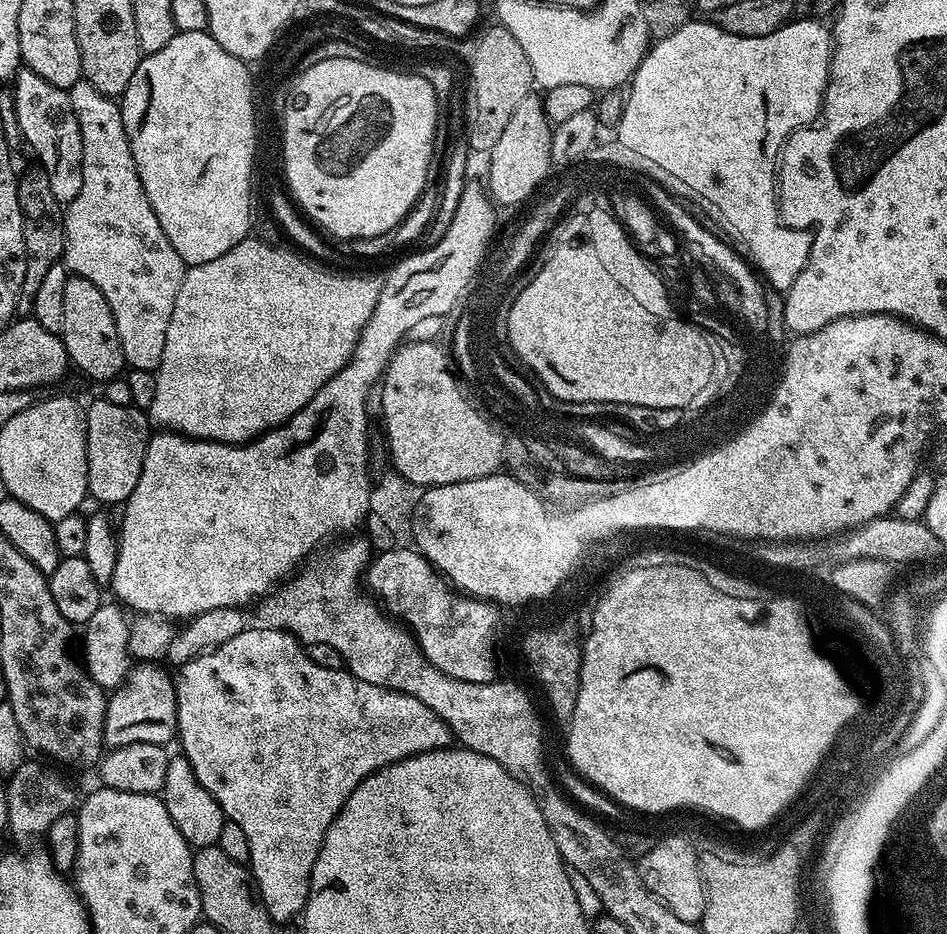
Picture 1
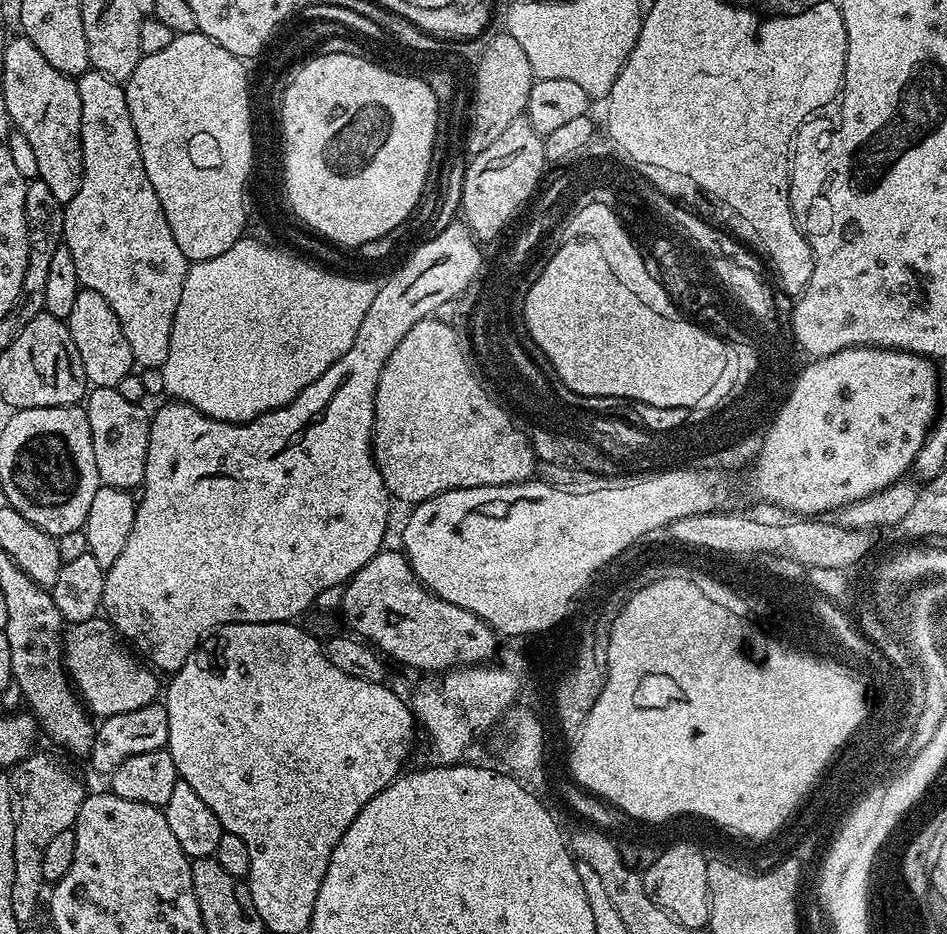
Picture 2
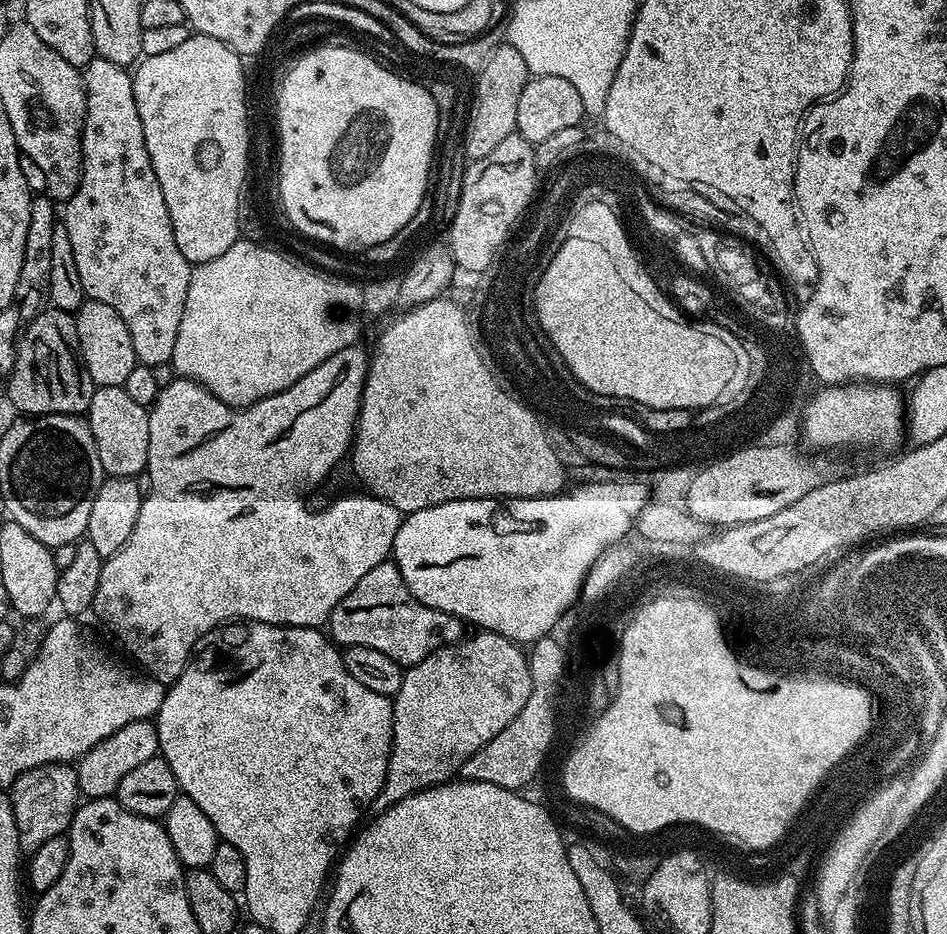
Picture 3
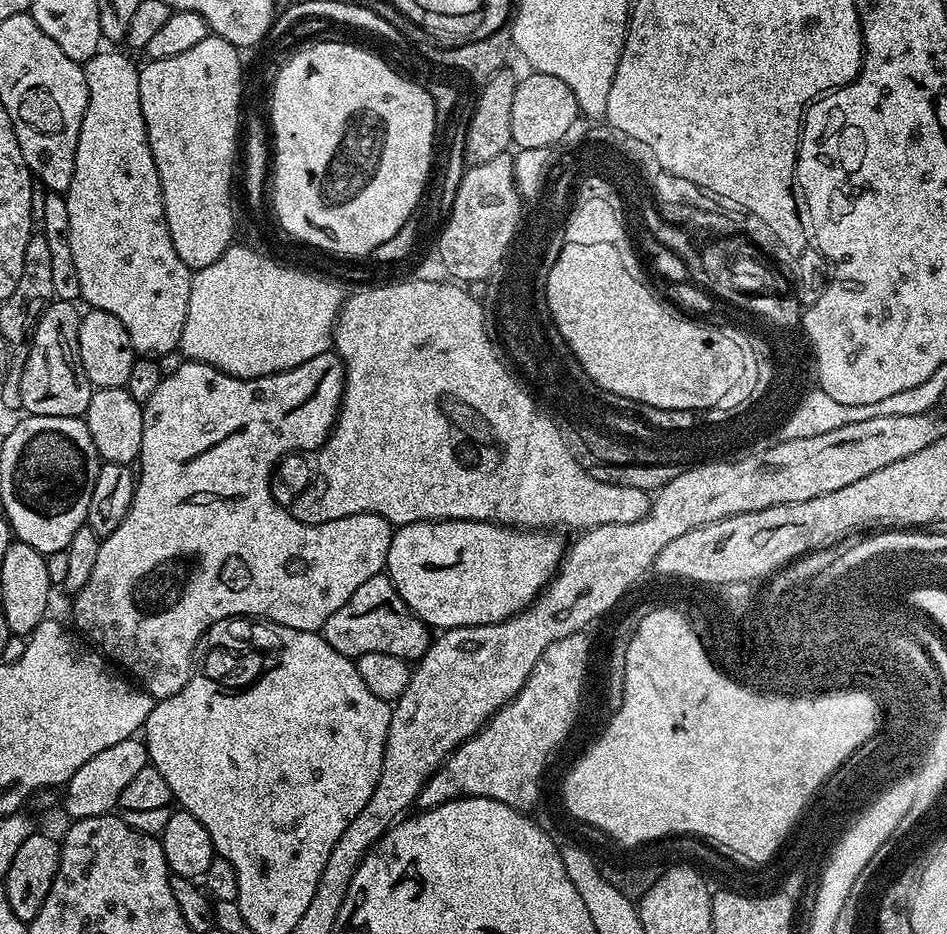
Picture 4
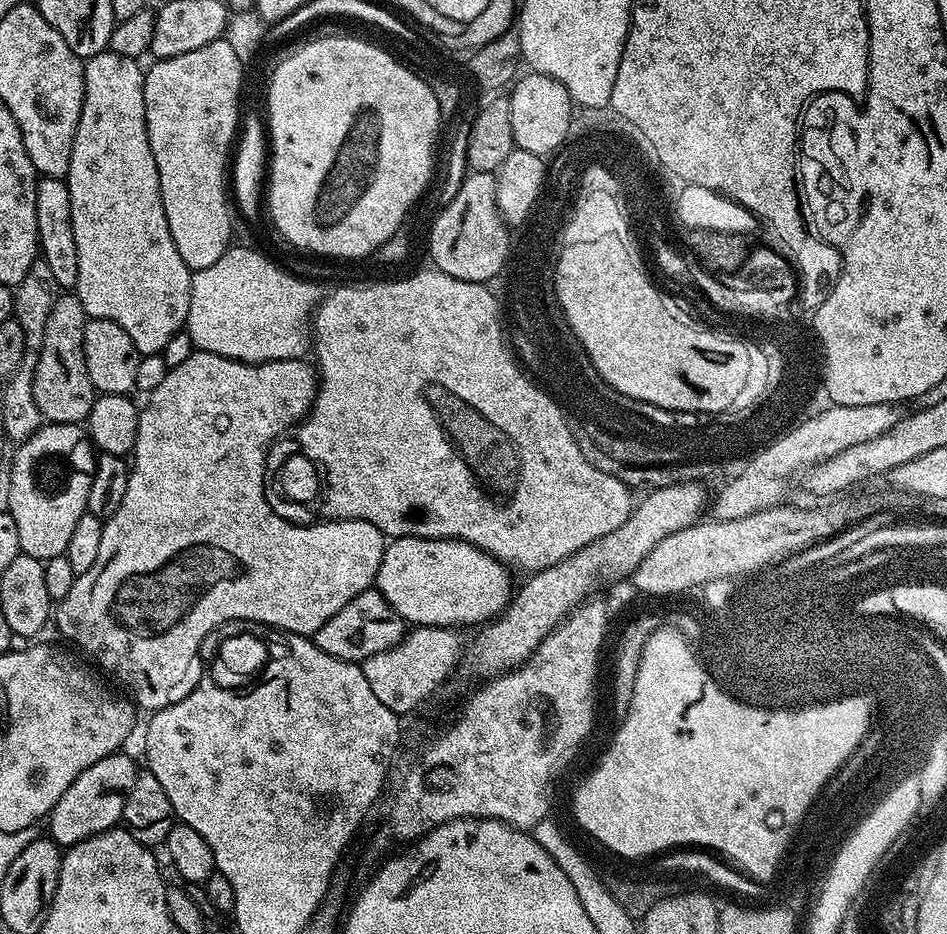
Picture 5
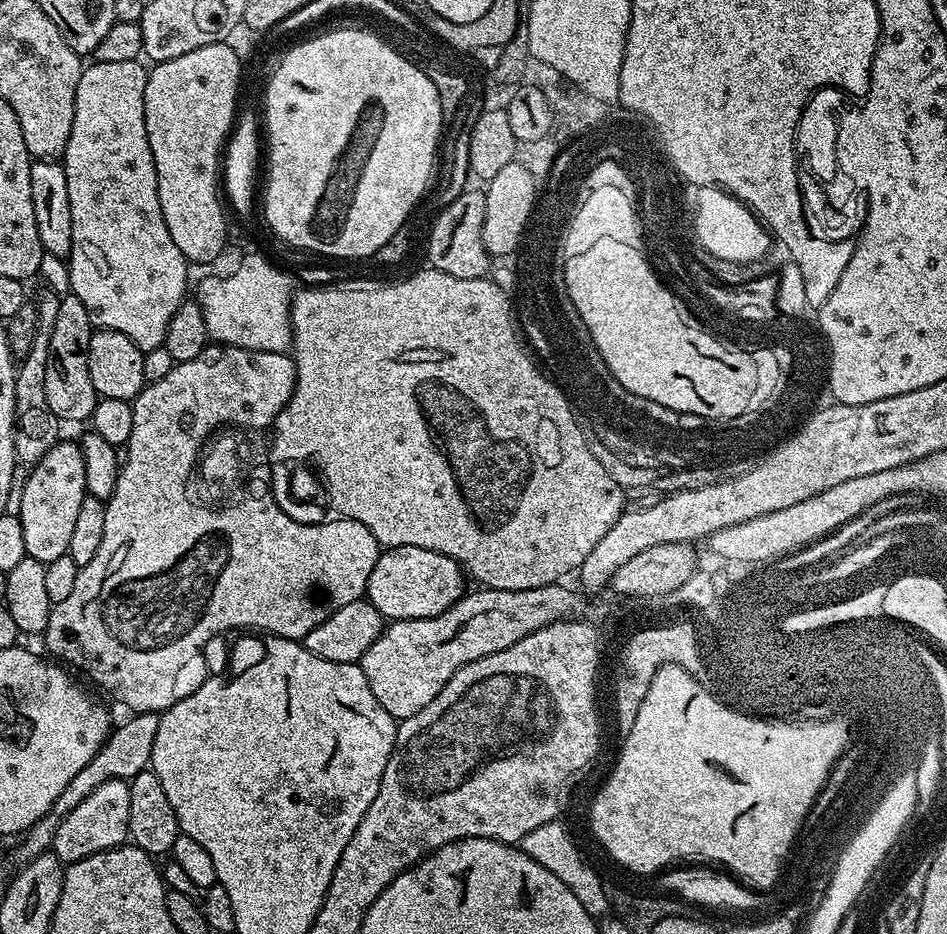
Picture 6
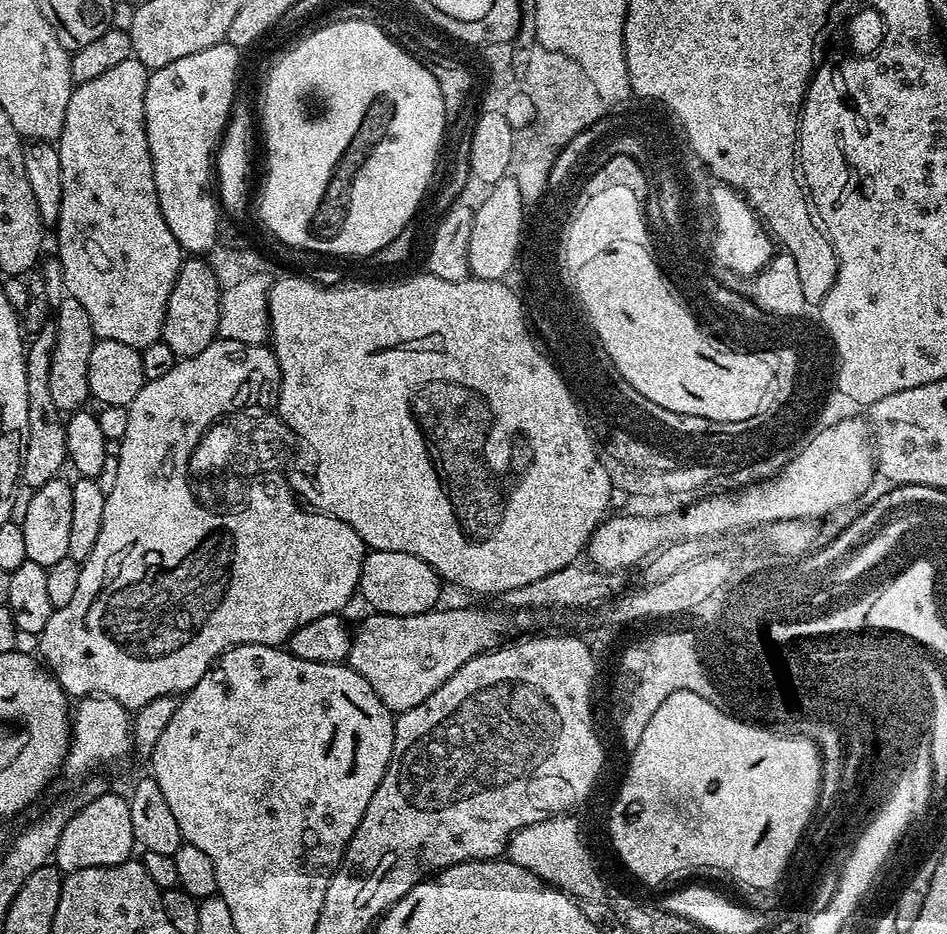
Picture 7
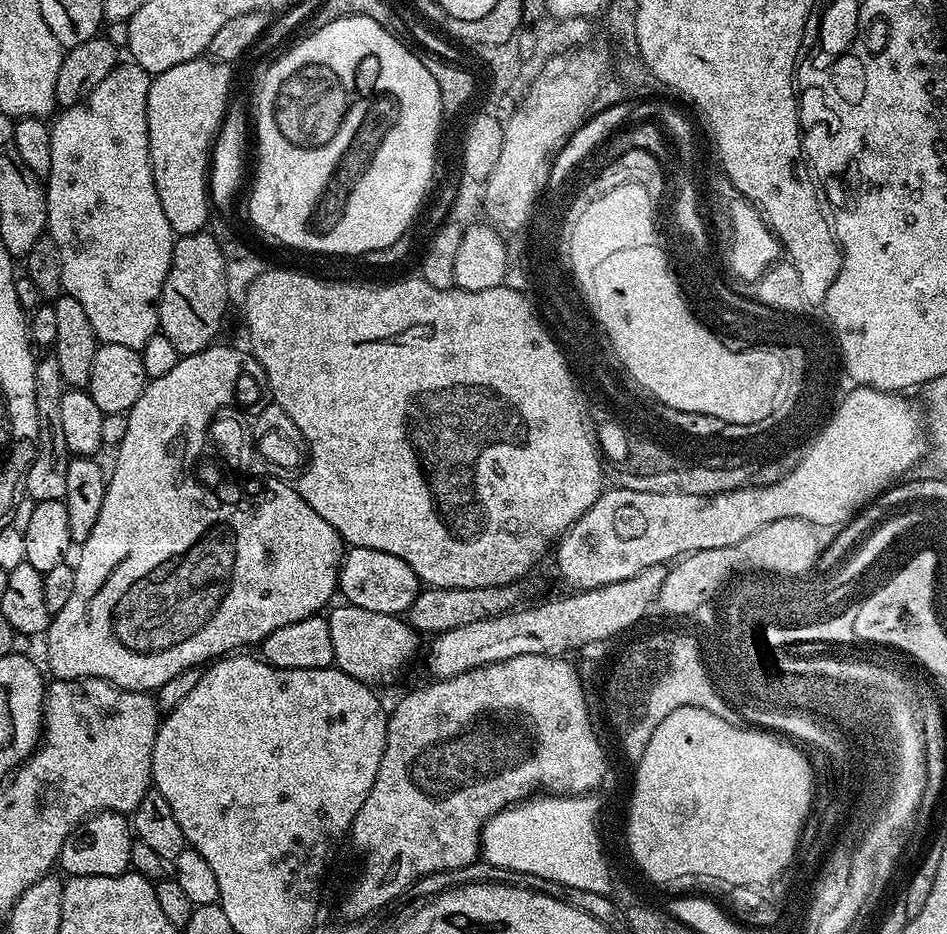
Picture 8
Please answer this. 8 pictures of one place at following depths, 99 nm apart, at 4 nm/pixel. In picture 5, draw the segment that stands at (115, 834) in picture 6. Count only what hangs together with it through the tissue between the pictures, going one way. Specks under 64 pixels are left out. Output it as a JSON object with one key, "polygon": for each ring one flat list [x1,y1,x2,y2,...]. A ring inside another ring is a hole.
{"polygon":[[127,751,112,752,106,758,94,762,66,789,66,794,58,798,51,812,46,817,48,823,47,835,60,845,61,849,67,850,73,844,82,842,99,832,105,832,117,827,124,818,124,798,126,793,134,786,138,775,138,767,127,756]]}

